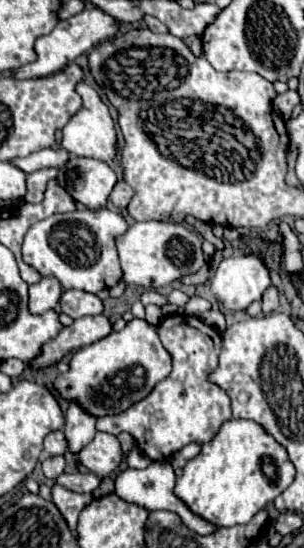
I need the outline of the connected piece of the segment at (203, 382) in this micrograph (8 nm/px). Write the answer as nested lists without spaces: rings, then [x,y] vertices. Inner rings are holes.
[[[169,315],[163,317],[163,321],[159,323],[159,337],[165,343],[167,351],[173,357],[173,371],[167,379],[159,381],[153,391],[137,401],[135,405],[131,405],[129,409],[117,413],[117,415],[103,415],[97,419],[97,431],[105,431],[105,433],[113,433],[119,435],[121,431],[127,431],[135,437],[137,447],[153,461],[169,461],[173,453],[177,453],[179,449],[183,449],[187,443],[205,443],[211,441],[211,437],[215,437],[215,433],[219,431],[219,425],[227,419],[231,419],[231,399],[229,395],[217,387],[215,383],[209,381],[209,373],[213,373],[217,369],[217,361],[219,361],[219,351],[221,351],[221,335],[217,329],[205,325],[199,317],[195,315]]]

